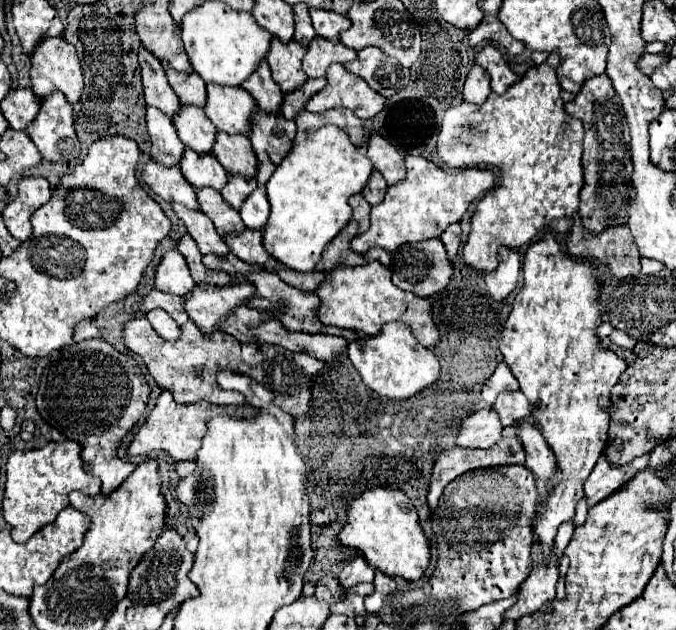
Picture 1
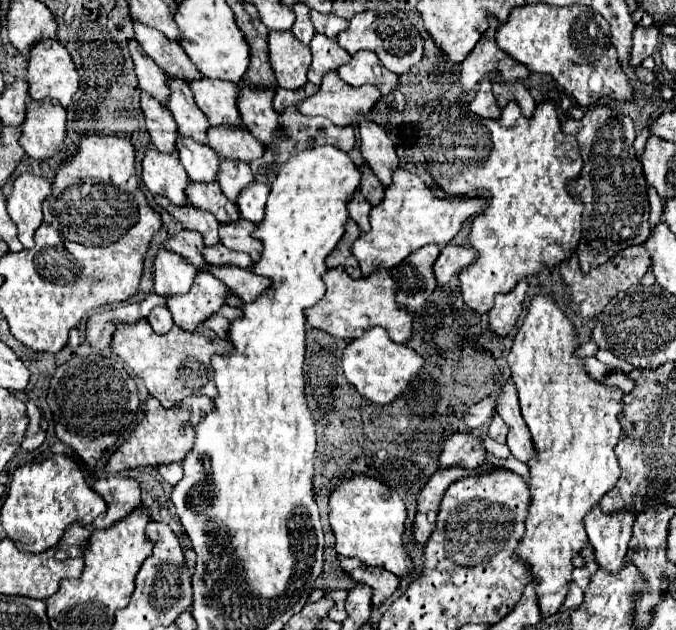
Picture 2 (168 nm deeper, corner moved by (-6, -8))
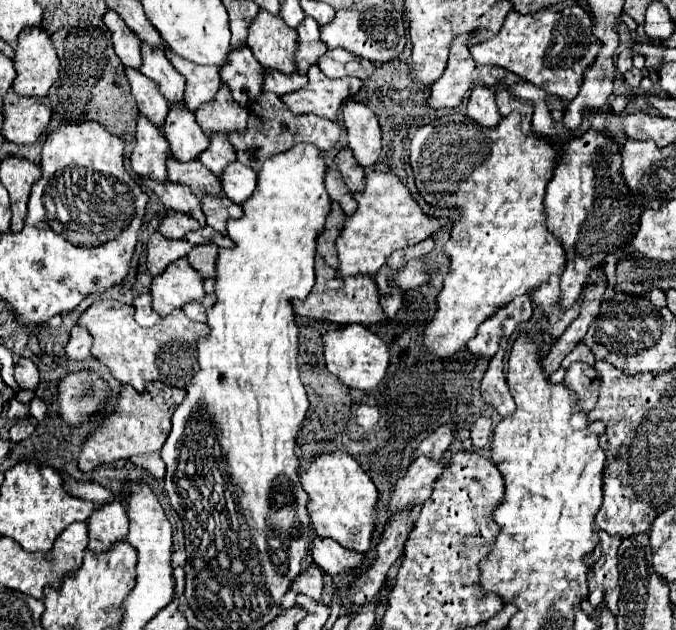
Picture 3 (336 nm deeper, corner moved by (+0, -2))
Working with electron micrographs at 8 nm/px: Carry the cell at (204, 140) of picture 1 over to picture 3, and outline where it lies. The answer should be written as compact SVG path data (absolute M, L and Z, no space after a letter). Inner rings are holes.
M141 46L141 54L141 74L145 74L157 84L161 96L171 106L185 104L185 78L171 66L171 62L165 56L165 50L157 50L155 46Z

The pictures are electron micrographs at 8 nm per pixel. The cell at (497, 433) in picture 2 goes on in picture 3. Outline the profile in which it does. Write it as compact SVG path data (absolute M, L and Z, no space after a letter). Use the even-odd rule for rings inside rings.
M479 418L471 424L471 442L475 448L485 448L493 436L491 418Z

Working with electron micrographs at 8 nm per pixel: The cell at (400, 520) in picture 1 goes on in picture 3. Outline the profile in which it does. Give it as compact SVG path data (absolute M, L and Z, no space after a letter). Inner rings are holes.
M331 452L315 456L307 468L299 468L299 476L309 494L309 516L315 532L321 538L333 538L349 550L367 554L375 534L379 490L365 470L347 452Z

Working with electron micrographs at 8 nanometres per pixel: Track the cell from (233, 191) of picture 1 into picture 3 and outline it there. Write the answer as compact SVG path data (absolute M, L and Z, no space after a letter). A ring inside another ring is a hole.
M211 134L209 148L201 154L201 164L207 166L215 176L221 176L223 170L237 160L237 154L233 152L233 146L225 134Z

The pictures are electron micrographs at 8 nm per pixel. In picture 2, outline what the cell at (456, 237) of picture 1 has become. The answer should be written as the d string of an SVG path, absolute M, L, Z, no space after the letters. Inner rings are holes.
M445 246L439 254L439 258L433 264L433 274L437 280L437 286L445 286L453 274L461 272L465 266L469 266L475 258L475 252L471 248L459 248L459 246Z

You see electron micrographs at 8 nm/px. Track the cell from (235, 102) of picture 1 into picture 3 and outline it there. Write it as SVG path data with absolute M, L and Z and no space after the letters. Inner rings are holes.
M165 50L167 58L171 64L181 72L187 80L187 90L185 90L185 100L187 108L191 112L197 112L203 104L211 102L215 94L221 88L221 78L219 78L219 68L217 66L199 66L193 62L187 62L185 58L173 54L173 50Z

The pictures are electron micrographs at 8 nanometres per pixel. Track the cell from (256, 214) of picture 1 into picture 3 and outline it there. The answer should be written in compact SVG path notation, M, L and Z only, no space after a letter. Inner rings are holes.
M233 162L231 166L227 166L225 174L221 176L221 184L225 196L231 202L243 204L245 200L249 200L249 196L257 186L257 172L253 168L241 166L241 162Z

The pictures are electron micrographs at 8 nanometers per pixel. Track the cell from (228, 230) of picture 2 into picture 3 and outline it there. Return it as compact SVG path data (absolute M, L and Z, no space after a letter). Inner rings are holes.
M203 198L203 212L207 216L207 226L215 228L221 234L227 234L227 220L229 218L241 218L243 210L241 206L229 202L229 198Z

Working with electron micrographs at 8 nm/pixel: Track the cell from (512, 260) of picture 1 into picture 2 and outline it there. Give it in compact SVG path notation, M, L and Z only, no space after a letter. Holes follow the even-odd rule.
M521 280L513 292L495 296L495 306L489 310L489 330L491 334L505 338L515 328L521 312L523 312L523 300L527 294L527 282Z

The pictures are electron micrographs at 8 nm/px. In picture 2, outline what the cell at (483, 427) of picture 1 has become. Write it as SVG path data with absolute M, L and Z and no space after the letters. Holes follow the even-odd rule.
M457 432L449 436L443 446L441 454L437 458L439 468L479 468L485 462L485 448L481 440L475 434L469 432Z

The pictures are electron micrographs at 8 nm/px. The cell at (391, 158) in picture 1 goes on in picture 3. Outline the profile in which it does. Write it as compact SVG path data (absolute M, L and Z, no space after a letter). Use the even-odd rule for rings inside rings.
M347 102L343 106L343 122L347 128L347 142L357 162L371 168L381 156L381 130L377 116L365 104Z

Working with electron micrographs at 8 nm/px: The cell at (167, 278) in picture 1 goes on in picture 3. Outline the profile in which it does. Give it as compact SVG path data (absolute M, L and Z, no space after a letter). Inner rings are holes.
M159 232L151 234L147 242L147 268L151 276L163 274L171 262L187 256L189 250L193 250L193 246L187 240L169 240Z

